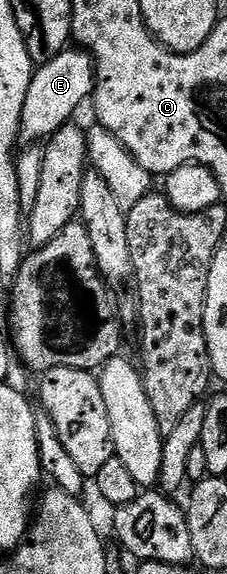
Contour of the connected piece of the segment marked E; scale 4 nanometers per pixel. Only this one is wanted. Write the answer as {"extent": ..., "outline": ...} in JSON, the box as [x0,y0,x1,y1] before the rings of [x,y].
{"extent":[21,49,93,145],"outline":[[[67,49],[51,61],[34,70],[31,89],[27,89],[27,102],[23,105],[21,138],[26,144],[37,145],[48,141],[58,129],[74,118],[81,103],[88,104],[93,94],[93,56],[84,49]]]}

